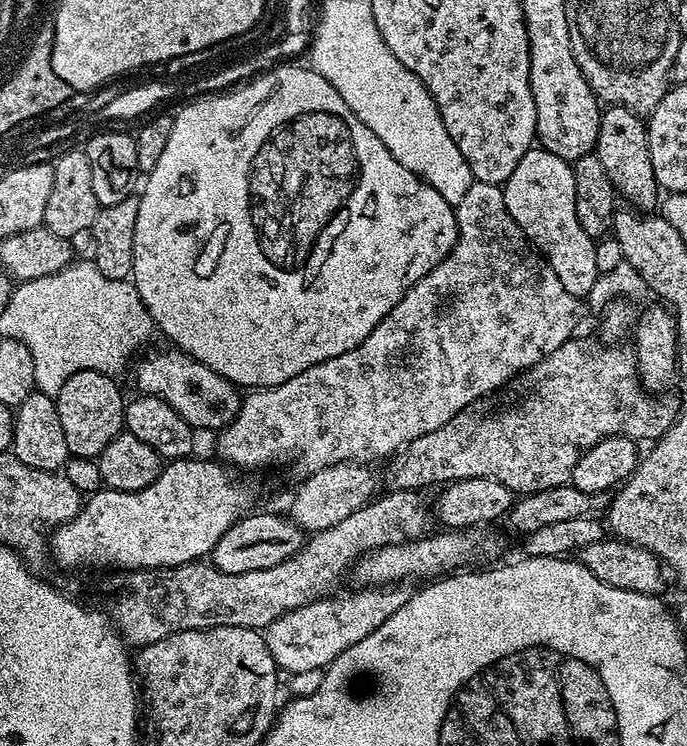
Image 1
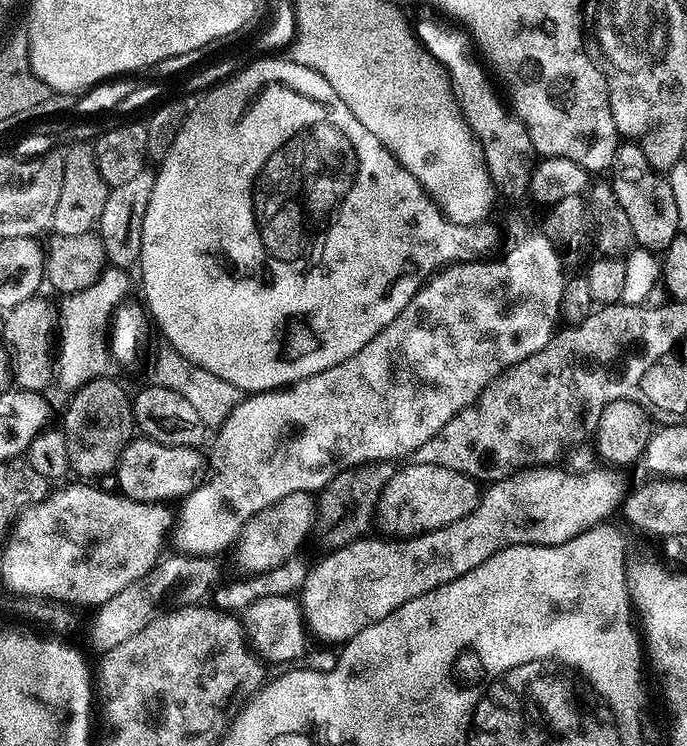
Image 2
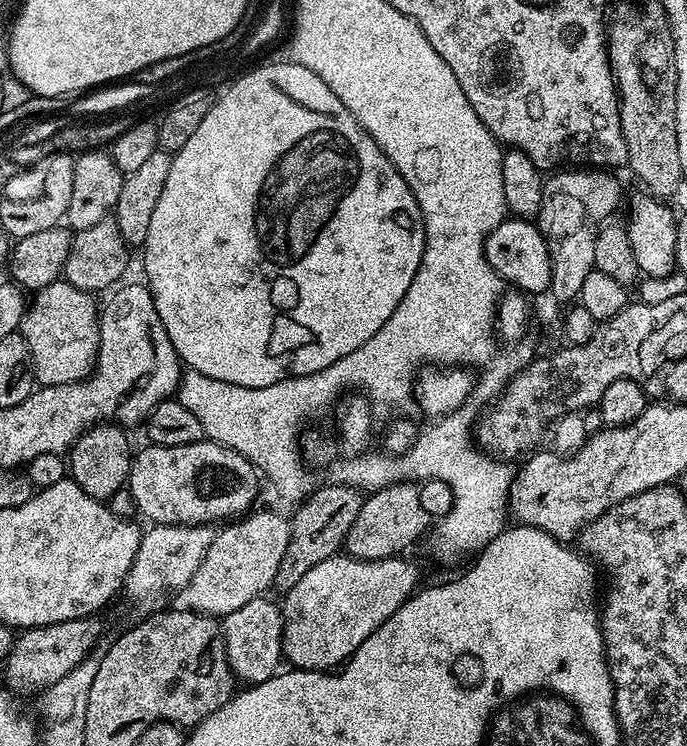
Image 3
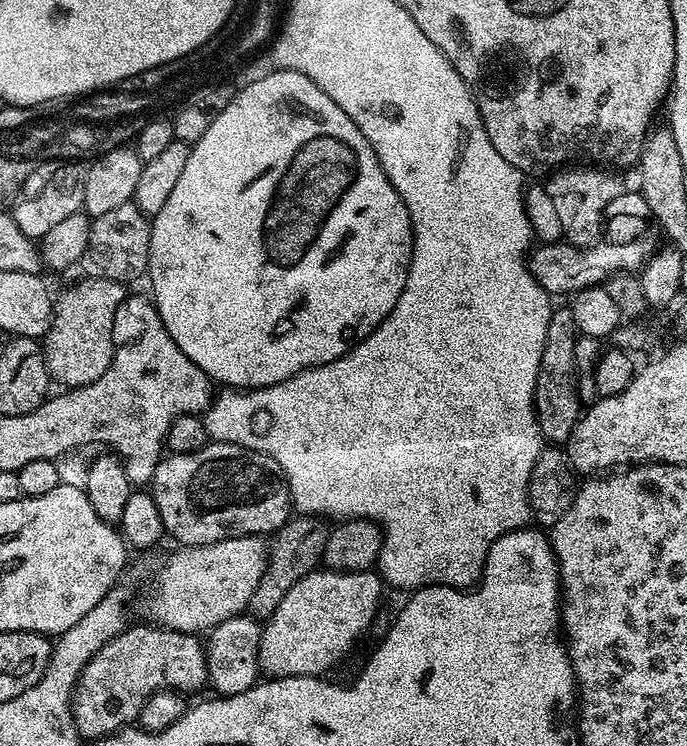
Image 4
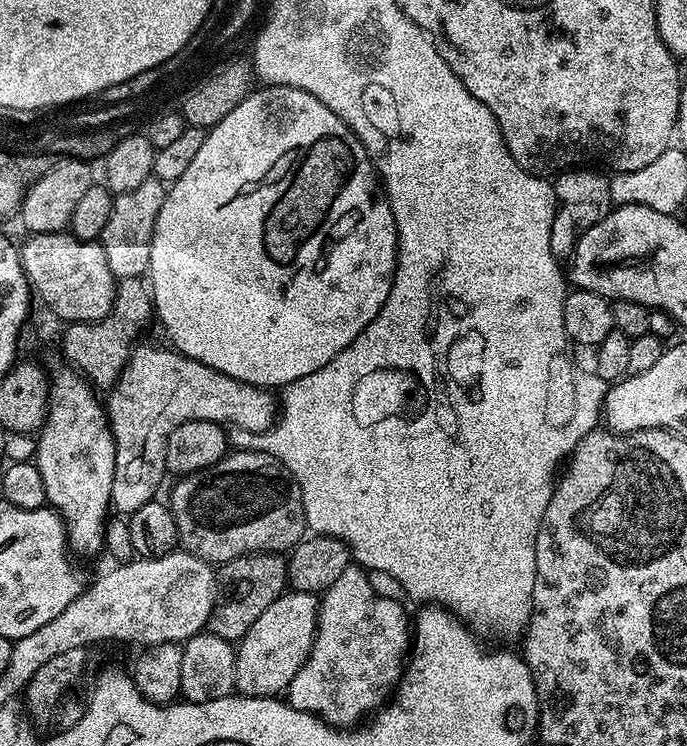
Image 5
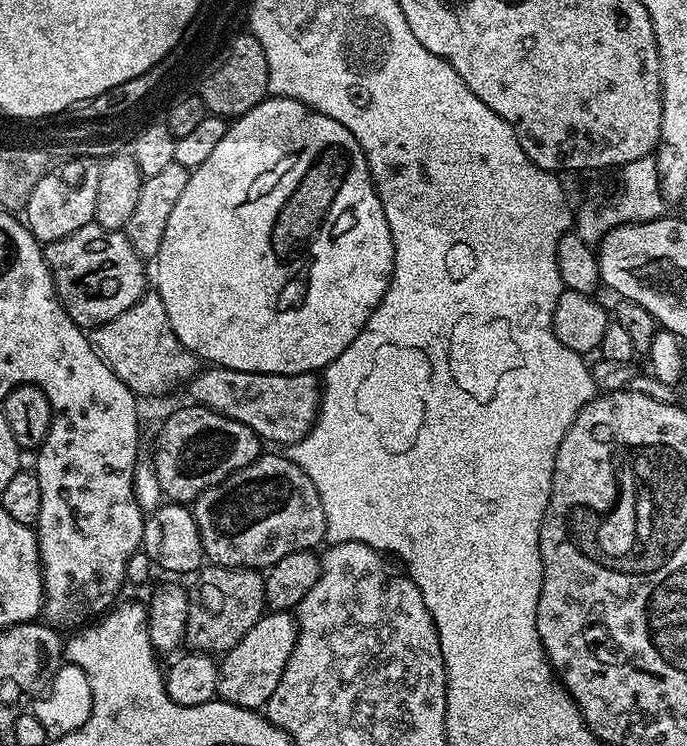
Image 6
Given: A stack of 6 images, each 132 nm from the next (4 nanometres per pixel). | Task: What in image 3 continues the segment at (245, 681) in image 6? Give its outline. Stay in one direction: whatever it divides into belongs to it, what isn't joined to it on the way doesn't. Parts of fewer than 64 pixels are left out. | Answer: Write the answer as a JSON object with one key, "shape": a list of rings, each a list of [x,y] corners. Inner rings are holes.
{"shape":[[[337,554],[334,556],[331,556],[330,558],[326,558],[326,562],[318,562],[318,566],[314,566],[308,573],[306,573],[303,578],[300,579],[299,582],[294,582],[294,586],[291,588],[290,591],[286,593],[286,595],[283,597],[284,600],[282,600],[282,615],[284,617],[284,654],[283,659],[285,661],[288,660],[293,669],[296,670],[303,670],[305,672],[323,672],[327,673],[329,670],[336,670],[341,667],[347,661],[349,656],[353,656],[355,652],[358,650],[358,646],[362,646],[362,642],[366,642],[366,638],[370,638],[370,634],[374,630],[378,630],[378,626],[382,626],[382,622],[386,622],[386,618],[390,618],[390,614],[394,614],[394,610],[398,610],[398,606],[402,606],[408,601],[409,596],[412,595],[413,592],[417,591],[418,585],[421,583],[420,580],[420,572],[418,569],[415,568],[414,565],[411,564],[410,561],[404,560],[408,558],[401,558],[400,556],[391,556],[390,558],[382,558],[381,560],[359,560],[358,558],[354,558],[353,556],[347,555],[347,554]]]}

